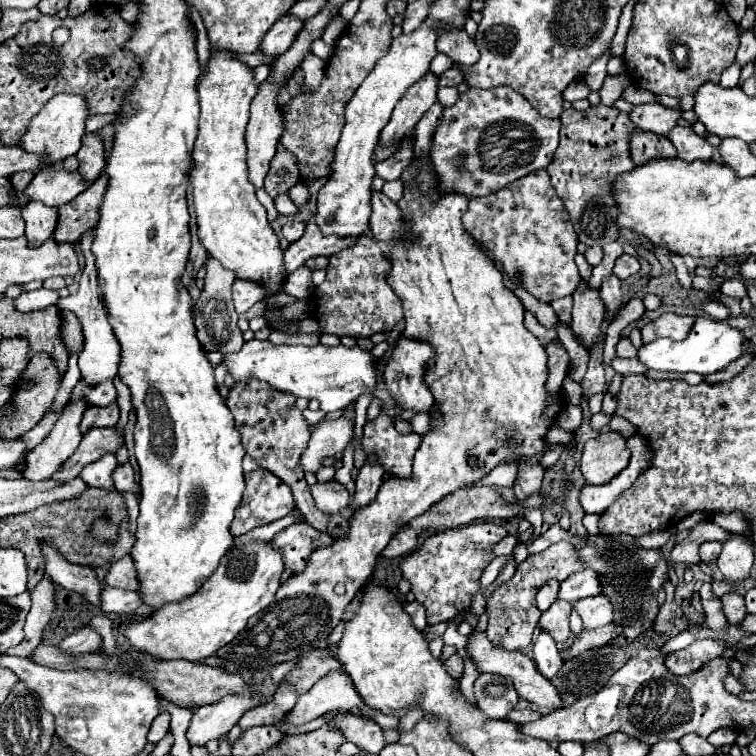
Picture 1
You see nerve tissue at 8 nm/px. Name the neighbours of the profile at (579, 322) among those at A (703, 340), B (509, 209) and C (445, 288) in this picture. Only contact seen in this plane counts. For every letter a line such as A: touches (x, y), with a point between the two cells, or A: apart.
A: apart
B: touches (576, 288)
C: apart

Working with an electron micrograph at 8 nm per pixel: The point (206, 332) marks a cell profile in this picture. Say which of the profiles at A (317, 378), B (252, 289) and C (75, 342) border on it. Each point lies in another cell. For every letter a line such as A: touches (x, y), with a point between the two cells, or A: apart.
A: touches (236, 351)
B: touches (231, 298)
C: apart

